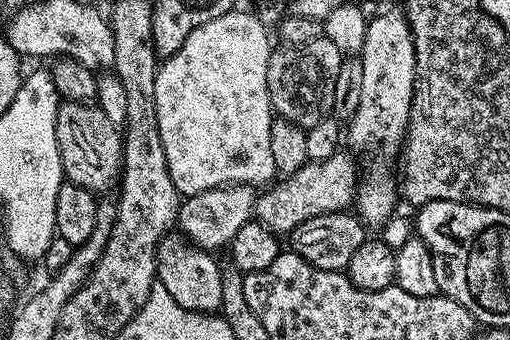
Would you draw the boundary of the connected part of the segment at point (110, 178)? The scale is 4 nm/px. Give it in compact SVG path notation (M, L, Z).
M63 101L60 104L57 147L61 151L63 175L68 182L88 189L94 195L107 195L111 188L116 188L123 172L123 135L98 105L81 101Z

